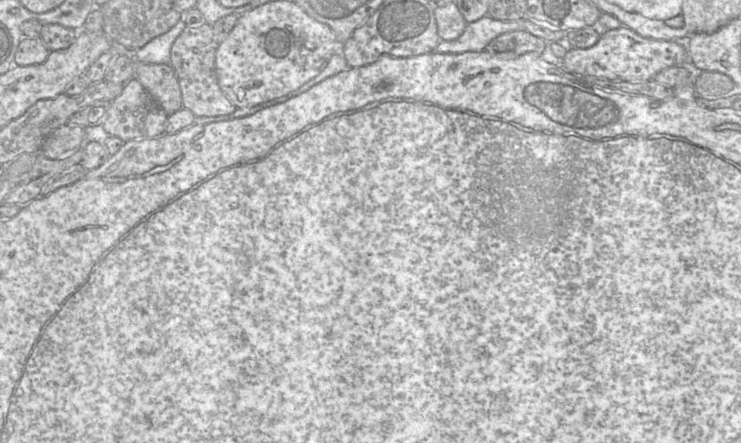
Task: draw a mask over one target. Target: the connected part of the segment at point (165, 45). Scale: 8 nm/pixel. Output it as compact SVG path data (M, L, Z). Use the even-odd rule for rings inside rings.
M182 14L181 19L172 29L136 50L135 60L145 64L170 64L172 45L185 27Z

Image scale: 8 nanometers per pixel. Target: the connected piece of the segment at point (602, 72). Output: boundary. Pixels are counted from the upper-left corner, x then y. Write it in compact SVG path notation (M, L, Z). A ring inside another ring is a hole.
M626 26L605 31L590 48L569 48L562 59L563 69L580 78L605 78L632 83L654 79L659 71L676 65L690 65L689 53L683 40L645 38Z

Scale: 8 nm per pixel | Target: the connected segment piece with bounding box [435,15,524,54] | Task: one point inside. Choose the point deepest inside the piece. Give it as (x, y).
(477, 35)

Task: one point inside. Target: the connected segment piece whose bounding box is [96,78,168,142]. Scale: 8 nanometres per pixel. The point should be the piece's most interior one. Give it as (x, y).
(134, 114)

